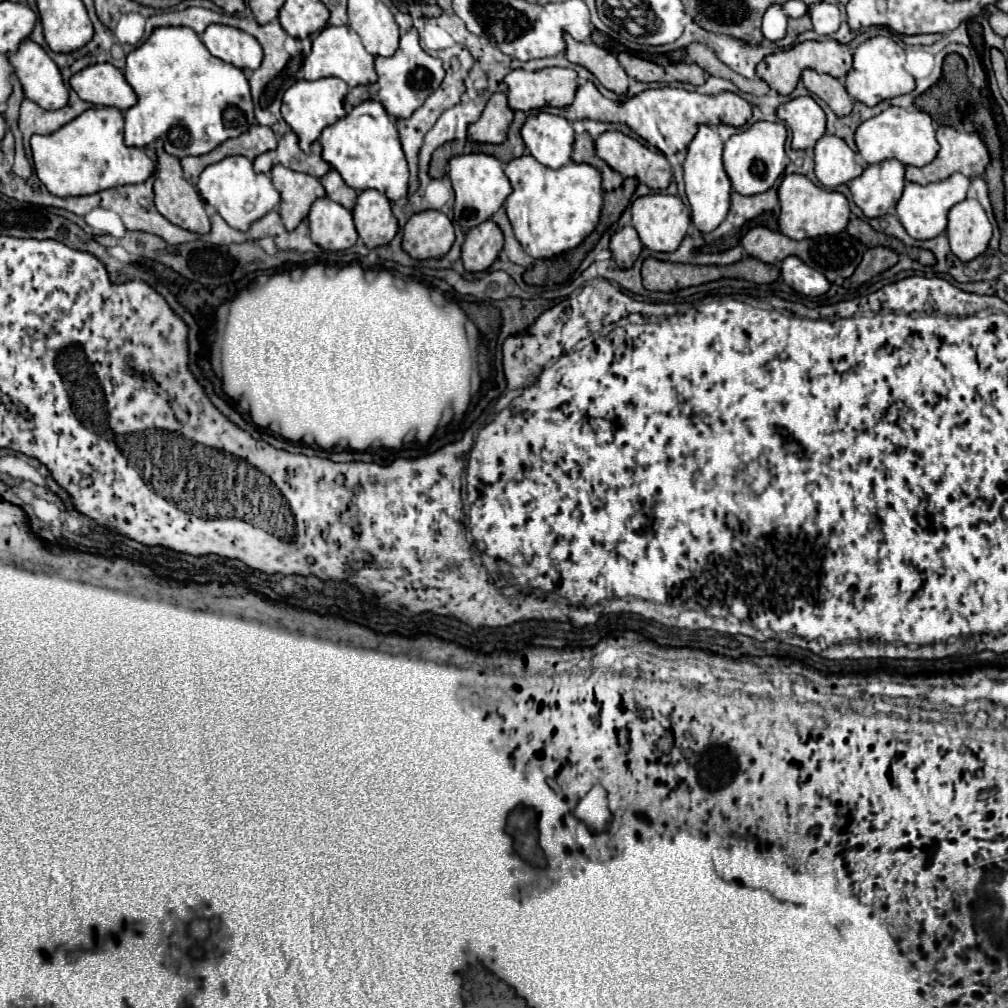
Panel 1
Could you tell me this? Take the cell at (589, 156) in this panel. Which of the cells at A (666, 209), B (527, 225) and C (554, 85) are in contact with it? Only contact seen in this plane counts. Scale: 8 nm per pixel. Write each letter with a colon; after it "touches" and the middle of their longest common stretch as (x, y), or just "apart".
A: apart
B: touches (595, 168)
C: apart

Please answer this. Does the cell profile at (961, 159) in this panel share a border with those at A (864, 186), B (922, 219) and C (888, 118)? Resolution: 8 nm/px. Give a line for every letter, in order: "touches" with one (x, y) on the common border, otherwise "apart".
A: touches (904, 174)
B: touches (940, 180)
C: touches (935, 155)

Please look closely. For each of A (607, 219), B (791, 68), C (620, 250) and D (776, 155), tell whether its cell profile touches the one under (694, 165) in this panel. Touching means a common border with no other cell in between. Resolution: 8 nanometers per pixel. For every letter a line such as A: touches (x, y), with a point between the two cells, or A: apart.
A: apart
B: apart
C: apart
D: touches (725, 169)

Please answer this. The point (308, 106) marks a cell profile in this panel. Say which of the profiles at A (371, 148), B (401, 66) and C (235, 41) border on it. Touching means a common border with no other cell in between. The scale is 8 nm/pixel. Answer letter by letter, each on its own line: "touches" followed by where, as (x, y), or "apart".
A: touches (332, 124)
B: touches (344, 100)
C: apart

